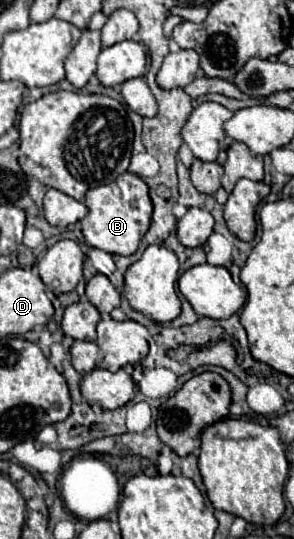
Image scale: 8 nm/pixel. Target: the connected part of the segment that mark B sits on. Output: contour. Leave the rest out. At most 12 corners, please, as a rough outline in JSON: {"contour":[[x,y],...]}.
{"contour":[[131,172],[87,190],[85,244],[119,256],[139,248],[153,214]]}

